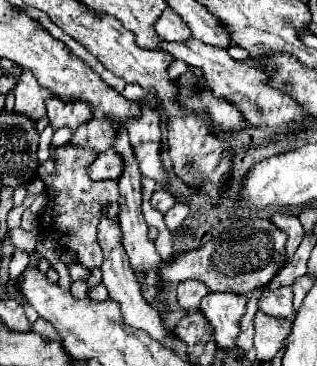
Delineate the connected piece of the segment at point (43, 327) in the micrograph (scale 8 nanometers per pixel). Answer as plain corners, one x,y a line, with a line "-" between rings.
37,319
35,323
33,323
33,331
37,331
39,335
43,335
43,337
49,337
49,339
53,339
53,341
59,341
62,344
62,339
55,331
55,327
49,323
49,321
45,321
45,319

